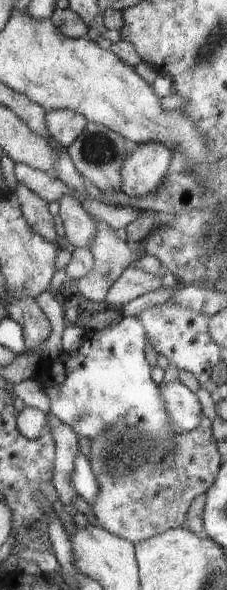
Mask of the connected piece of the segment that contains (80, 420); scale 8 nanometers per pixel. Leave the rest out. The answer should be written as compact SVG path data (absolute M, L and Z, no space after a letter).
M137 316L122 317L104 330L87 332L78 352L72 356L63 351L56 360L49 360L42 355L44 343L40 343L34 350L24 350L40 359L41 370L37 381L50 400L50 414L70 425L79 437L89 440L100 436L103 430L116 422L124 421L146 430L151 437L154 434L154 442L162 444L162 448L158 446L158 457L175 453L179 448L175 438L179 437L180 432L175 430L166 402L150 378L150 364L144 356L146 335L146 328Z

